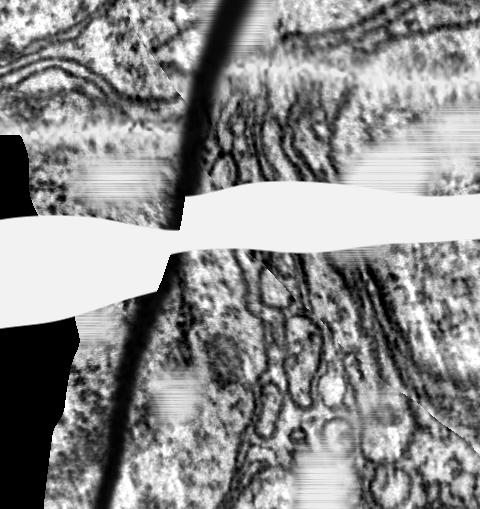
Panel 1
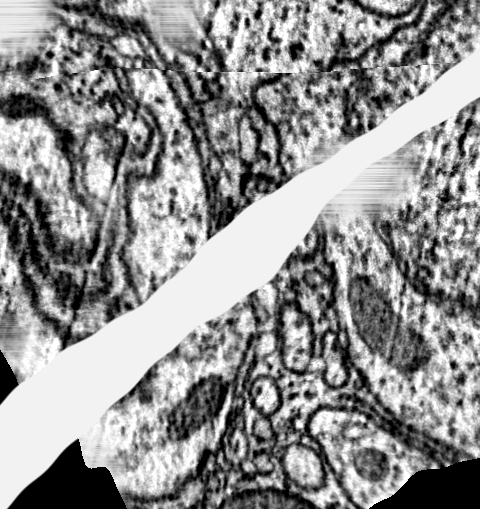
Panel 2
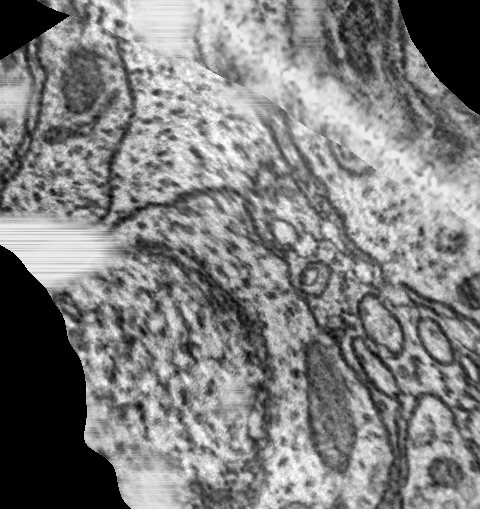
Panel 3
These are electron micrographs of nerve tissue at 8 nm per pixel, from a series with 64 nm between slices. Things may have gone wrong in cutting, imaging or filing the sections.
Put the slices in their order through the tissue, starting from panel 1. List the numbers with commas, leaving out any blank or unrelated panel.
1, 2, 3

